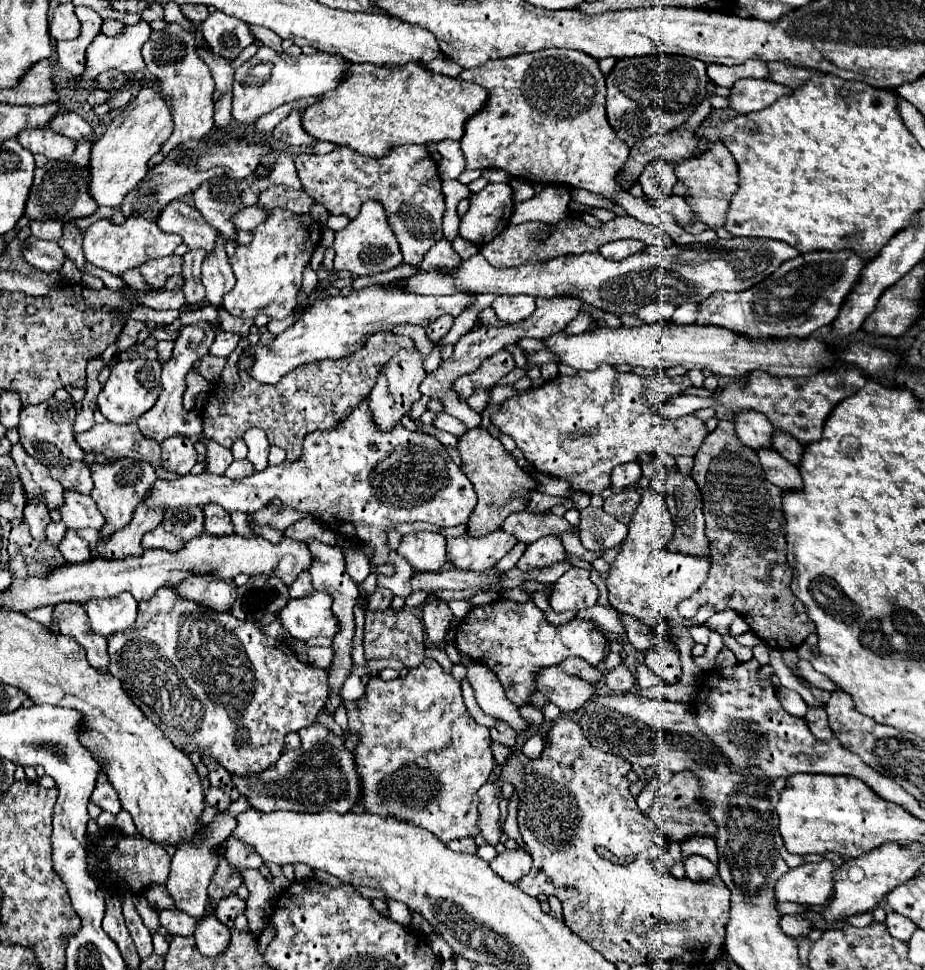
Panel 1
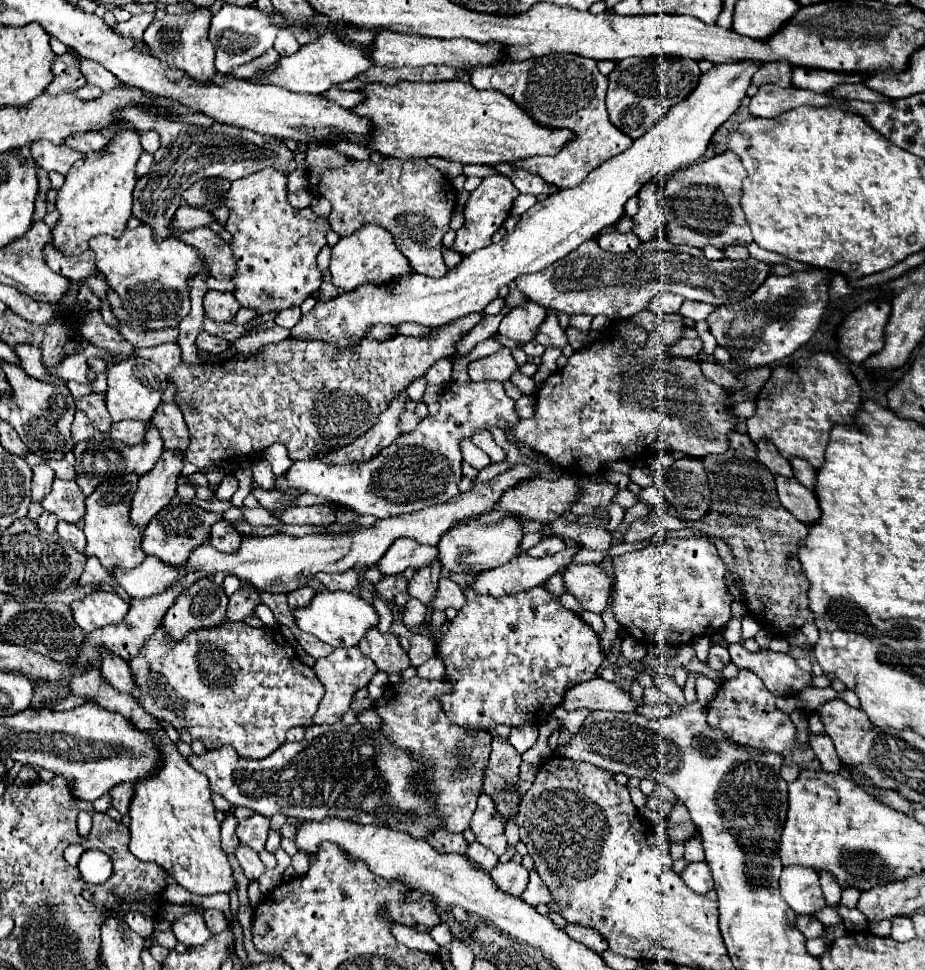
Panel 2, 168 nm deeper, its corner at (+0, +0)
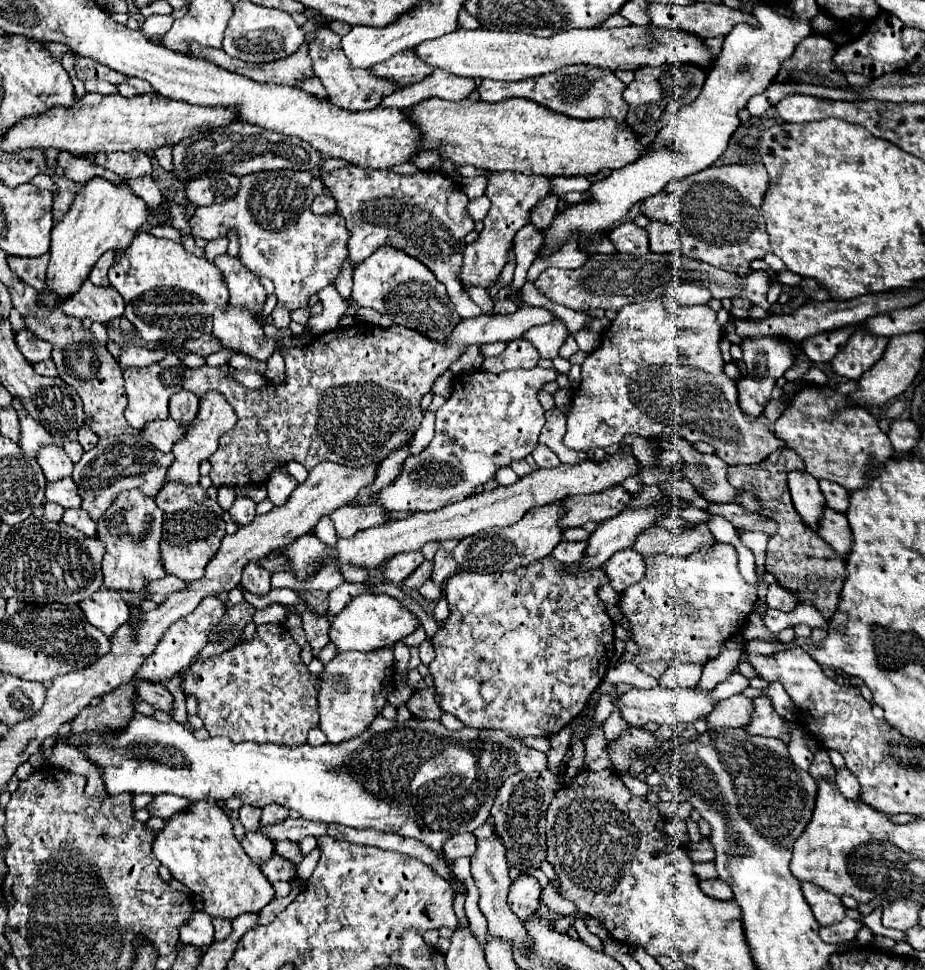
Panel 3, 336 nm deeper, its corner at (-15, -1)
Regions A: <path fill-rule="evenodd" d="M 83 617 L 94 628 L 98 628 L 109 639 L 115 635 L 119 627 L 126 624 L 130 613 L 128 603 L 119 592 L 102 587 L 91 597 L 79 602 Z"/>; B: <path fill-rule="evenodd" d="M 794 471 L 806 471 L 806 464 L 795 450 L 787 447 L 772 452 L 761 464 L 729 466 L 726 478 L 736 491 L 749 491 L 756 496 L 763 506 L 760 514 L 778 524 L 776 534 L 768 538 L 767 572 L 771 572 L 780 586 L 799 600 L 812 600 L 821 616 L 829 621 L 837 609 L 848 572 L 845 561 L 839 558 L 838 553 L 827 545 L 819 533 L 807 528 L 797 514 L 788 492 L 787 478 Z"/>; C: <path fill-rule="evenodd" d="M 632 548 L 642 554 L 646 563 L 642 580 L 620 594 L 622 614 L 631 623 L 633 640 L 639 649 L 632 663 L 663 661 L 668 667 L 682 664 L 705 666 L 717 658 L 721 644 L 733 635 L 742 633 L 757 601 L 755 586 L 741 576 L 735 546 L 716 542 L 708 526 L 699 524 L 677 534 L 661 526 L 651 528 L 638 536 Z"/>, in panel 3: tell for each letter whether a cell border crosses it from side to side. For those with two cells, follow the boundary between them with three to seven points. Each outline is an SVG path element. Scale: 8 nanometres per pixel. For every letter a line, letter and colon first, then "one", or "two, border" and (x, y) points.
A: one
B: one
C: two, border (716, 543), (704, 552), (684, 557), (665, 554), (644, 557)

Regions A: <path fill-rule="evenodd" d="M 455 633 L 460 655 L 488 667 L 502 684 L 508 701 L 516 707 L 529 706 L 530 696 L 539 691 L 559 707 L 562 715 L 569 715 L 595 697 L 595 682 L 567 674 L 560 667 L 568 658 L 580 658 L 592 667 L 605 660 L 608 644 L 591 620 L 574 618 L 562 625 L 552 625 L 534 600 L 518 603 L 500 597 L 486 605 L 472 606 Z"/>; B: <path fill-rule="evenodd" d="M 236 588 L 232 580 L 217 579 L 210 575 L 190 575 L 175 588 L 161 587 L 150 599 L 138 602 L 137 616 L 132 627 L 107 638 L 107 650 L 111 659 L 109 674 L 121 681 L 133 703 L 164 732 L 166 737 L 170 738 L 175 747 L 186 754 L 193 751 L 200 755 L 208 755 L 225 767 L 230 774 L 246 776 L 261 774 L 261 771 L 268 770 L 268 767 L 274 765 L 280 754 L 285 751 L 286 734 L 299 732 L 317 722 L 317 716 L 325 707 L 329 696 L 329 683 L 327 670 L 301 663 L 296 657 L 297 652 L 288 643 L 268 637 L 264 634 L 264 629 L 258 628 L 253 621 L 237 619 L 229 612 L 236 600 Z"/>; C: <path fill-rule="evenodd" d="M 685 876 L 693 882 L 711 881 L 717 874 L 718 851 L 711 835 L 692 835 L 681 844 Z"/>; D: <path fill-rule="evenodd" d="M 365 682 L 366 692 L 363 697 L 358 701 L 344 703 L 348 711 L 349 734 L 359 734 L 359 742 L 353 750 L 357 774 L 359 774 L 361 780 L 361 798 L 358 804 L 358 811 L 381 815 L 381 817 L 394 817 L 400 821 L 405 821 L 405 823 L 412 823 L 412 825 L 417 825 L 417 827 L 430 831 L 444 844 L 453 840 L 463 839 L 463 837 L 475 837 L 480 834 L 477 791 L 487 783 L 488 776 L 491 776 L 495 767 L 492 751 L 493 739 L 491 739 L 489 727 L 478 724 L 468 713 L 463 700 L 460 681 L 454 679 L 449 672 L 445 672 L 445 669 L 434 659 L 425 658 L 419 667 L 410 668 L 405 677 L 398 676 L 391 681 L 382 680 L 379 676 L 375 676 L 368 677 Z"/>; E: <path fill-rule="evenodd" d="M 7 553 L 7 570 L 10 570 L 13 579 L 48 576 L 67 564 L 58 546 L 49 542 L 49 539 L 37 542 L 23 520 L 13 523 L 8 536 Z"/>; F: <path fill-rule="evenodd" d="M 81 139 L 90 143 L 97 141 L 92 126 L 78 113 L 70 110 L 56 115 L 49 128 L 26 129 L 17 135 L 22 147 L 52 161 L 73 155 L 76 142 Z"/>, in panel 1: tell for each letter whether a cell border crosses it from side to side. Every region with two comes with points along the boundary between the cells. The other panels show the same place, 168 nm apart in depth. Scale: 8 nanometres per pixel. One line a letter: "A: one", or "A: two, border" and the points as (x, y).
A: two, border (559, 666), (544, 666), (537, 673), (535, 677), (537, 690)
B: two, border (175, 588), (174, 590), (184, 599), (191, 600), (213, 610), (228, 612)
C: two, border (684, 858), (689, 854), (699, 854), (716, 864)
D: one
E: one
F: two, border (48, 128), (68, 136), (75, 142)

